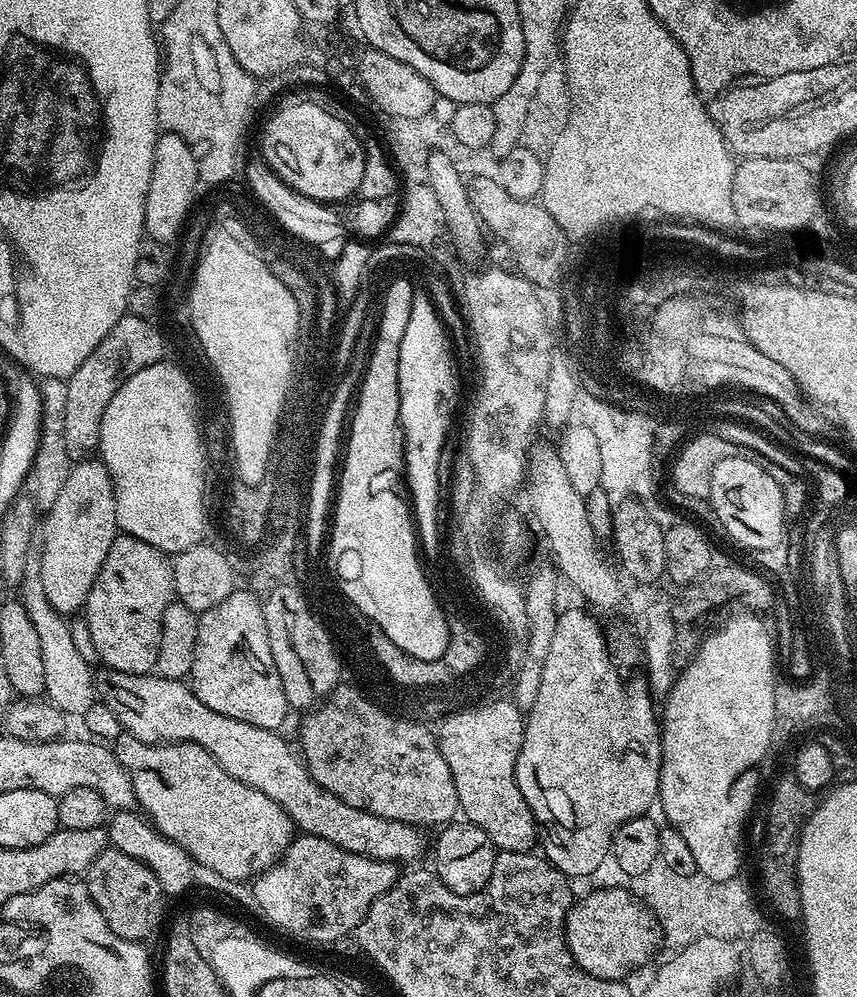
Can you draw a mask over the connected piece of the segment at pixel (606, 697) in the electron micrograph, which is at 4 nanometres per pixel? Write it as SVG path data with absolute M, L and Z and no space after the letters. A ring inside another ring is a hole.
M580 608L563 609L558 618L558 626L554 626L554 638L550 641L550 654L546 654L546 666L542 670L542 686L538 686L538 698L534 698L531 708L527 709L524 721L524 737L522 750L516 759L516 781L518 790L522 790L522 798L526 798L526 806L536 819L538 840L544 849L542 855L549 860L559 872L569 878L575 876L591 877L594 870L604 868L612 850L614 834L626 822L645 815L648 807L657 803L660 795L660 763L662 762L662 746L660 745L661 721L658 719L658 708L651 694L648 692L647 683L643 679L632 680L628 688L624 685L621 669L612 659L609 641L605 638L600 624L591 616L591 611L583 612Z

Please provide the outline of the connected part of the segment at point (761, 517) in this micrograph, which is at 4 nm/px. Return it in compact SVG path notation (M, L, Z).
M744 454L727 456L718 462L718 466L714 466L714 478L710 482L710 505L734 543L749 550L772 548L785 539L786 515L782 490L760 463L755 459L747 460L746 457Z

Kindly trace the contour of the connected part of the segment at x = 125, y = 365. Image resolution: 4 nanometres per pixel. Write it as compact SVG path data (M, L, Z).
M140 316L119 320L114 326L114 330L110 330L110 334L106 334L106 338L102 338L102 342L98 342L94 354L90 354L90 358L86 358L86 362L82 362L82 366L78 366L78 370L74 370L74 374L68 377L68 385L66 386L66 454L70 454L73 462L91 460L97 455L100 446L100 431L102 430L102 414L106 414L106 406L110 406L110 398L114 398L114 394L122 386L122 382L126 382L134 374L138 374L138 370L150 366L163 354L165 337L163 331L154 329Z

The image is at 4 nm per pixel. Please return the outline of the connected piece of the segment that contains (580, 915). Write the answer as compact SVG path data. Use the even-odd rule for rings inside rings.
M596 886L581 900L579 897L568 912L564 937L576 965L599 980L623 981L628 978L624 976L638 971L662 944L656 916L624 886Z

